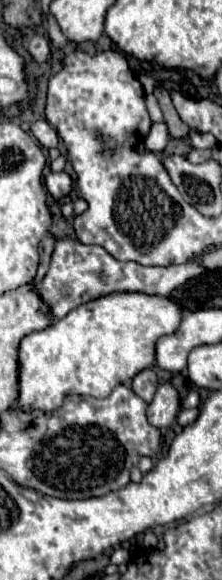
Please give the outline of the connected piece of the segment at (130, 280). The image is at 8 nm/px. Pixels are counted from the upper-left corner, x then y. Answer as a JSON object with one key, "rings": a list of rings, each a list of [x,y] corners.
{"rings":[[[69,237],[59,239],[49,273],[41,283],[35,285],[35,291],[47,301],[51,307],[51,317],[61,319],[71,309],[79,307],[81,303],[87,303],[91,299],[97,299],[107,293],[115,291],[137,291],[147,295],[169,295],[175,287],[187,283],[187,279],[195,279],[205,273],[205,267],[199,257],[183,263],[183,265],[167,265],[167,267],[143,267],[139,263],[123,263],[111,257],[103,247],[99,245],[83,245]]]}

